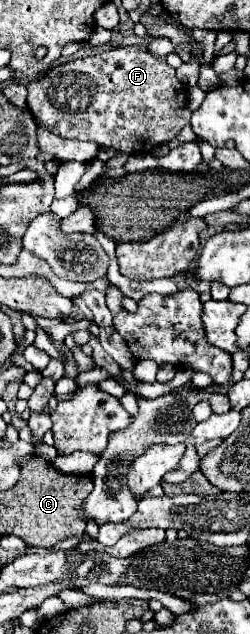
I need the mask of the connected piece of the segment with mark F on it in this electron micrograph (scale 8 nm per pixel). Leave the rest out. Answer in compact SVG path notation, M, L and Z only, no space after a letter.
M147 46L111 48L101 54L55 66L43 78L29 82L27 90L29 110L57 136L97 142L101 146L111 146L127 154L145 154L159 144L171 142L191 116L191 110L187 108L187 86L177 80L175 68L167 64L167 58L151 54Z

